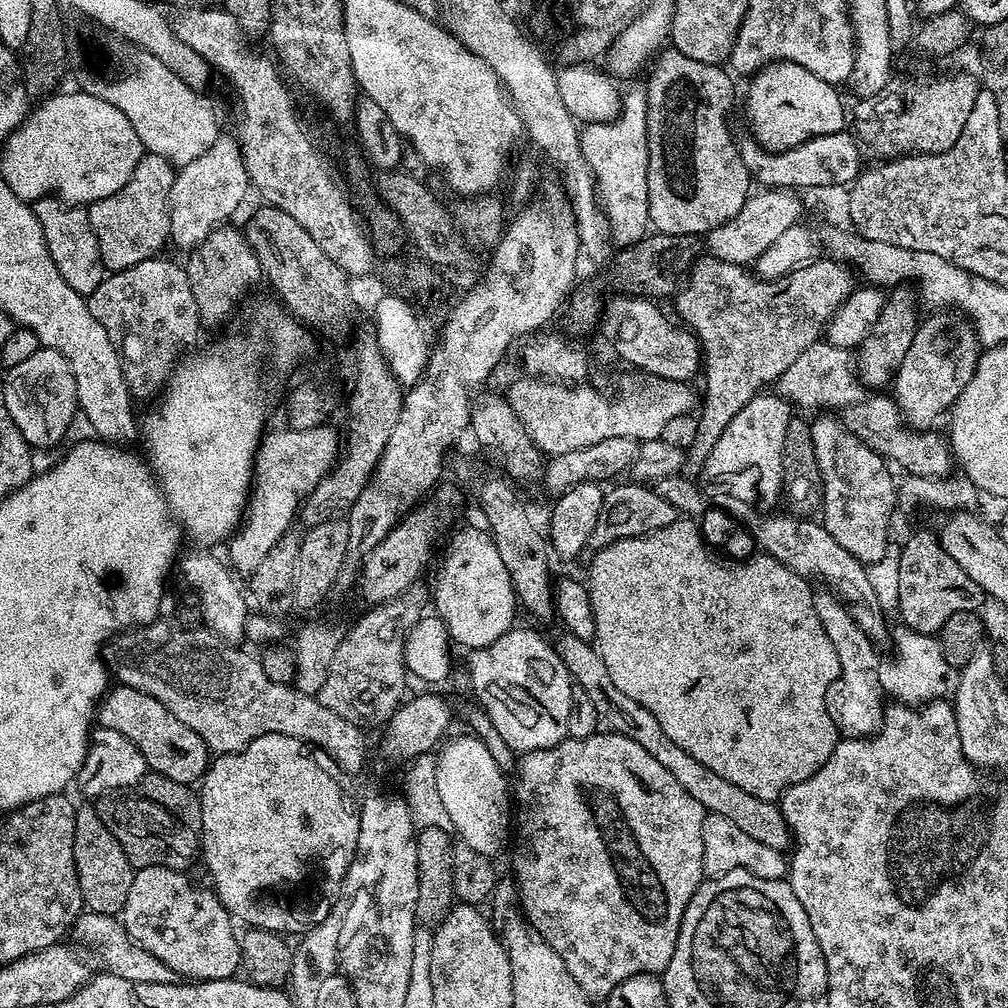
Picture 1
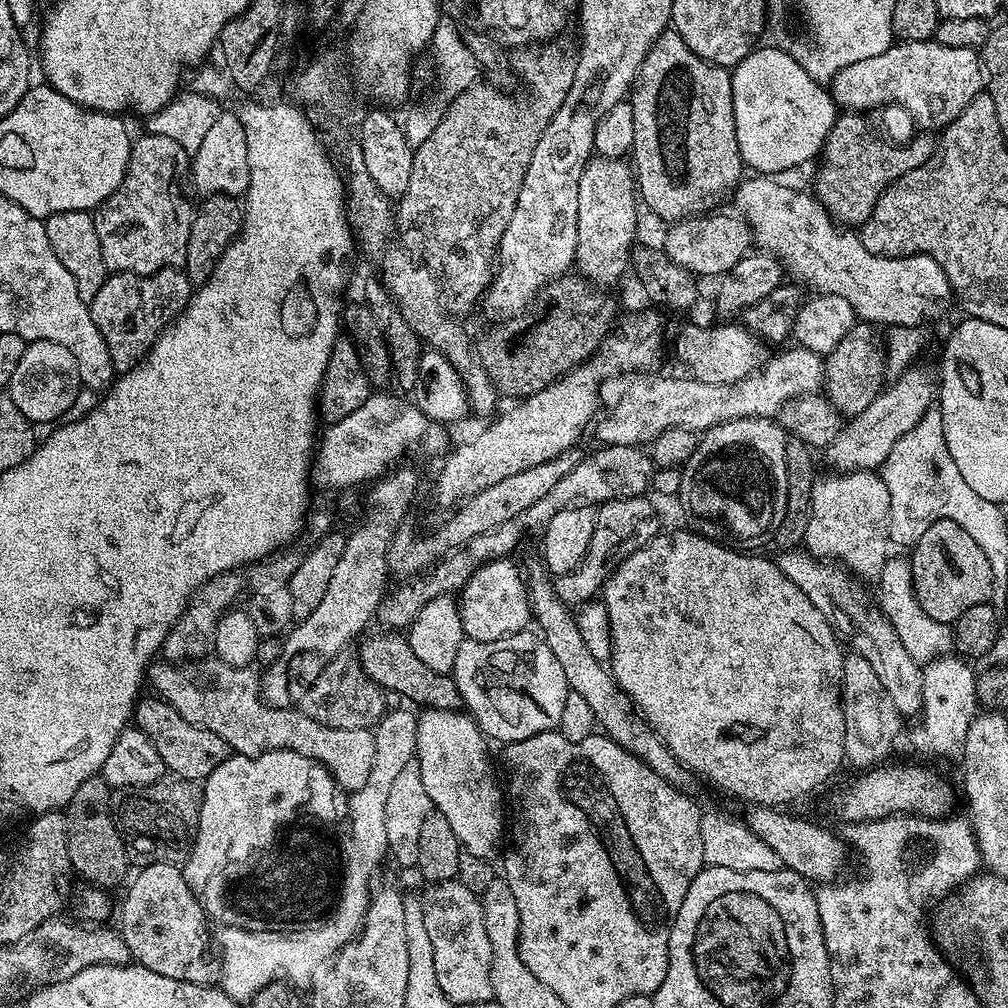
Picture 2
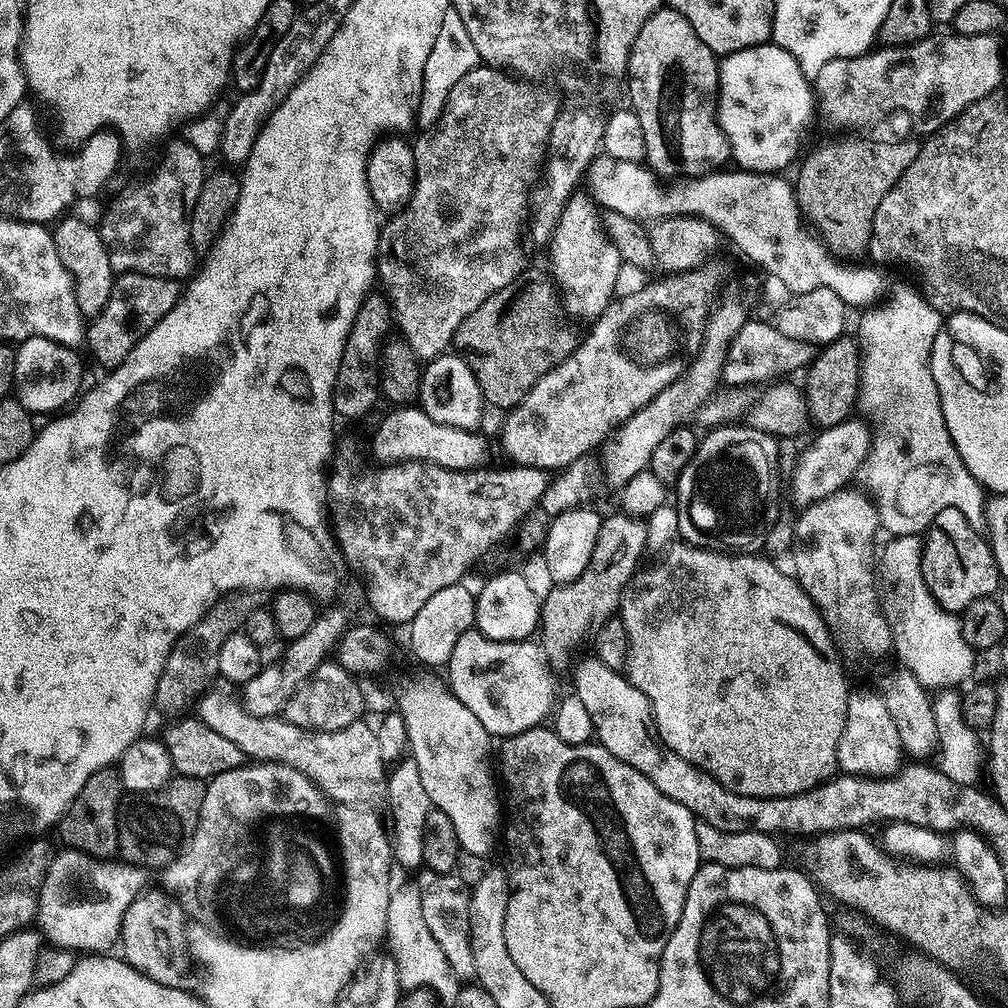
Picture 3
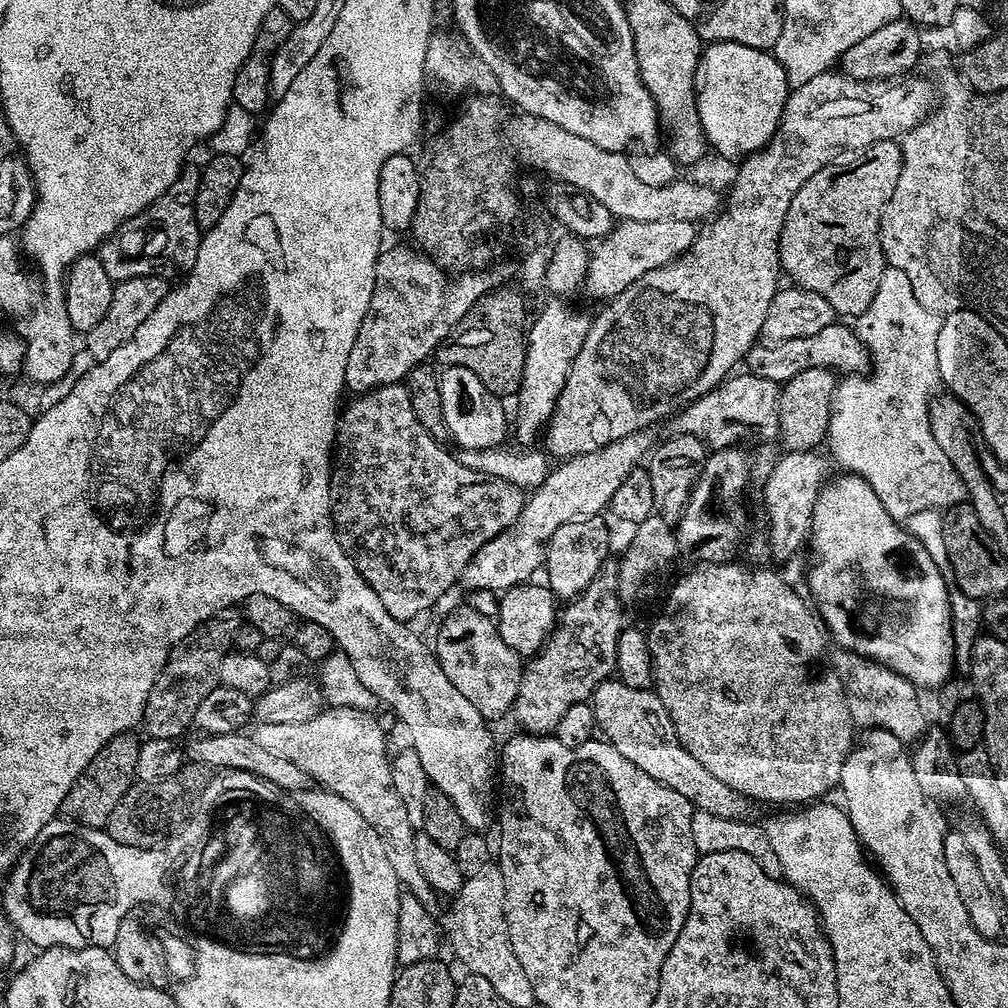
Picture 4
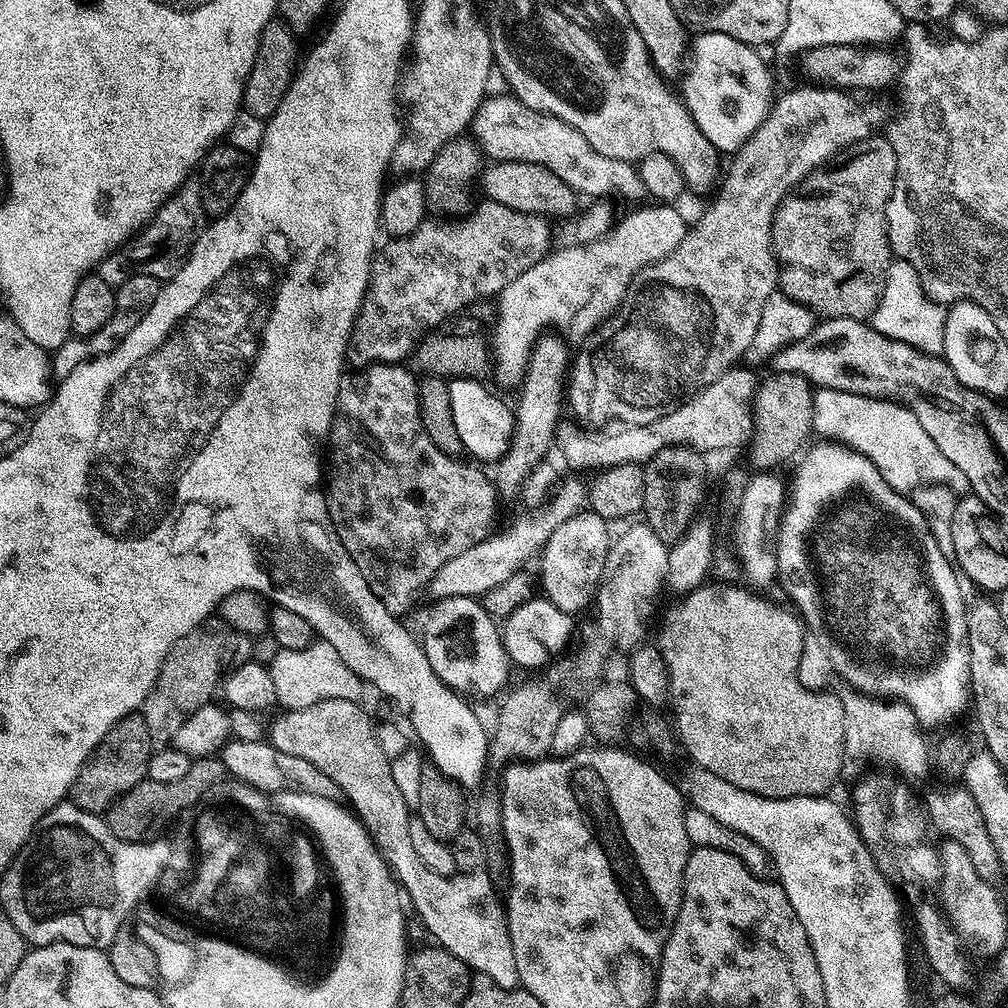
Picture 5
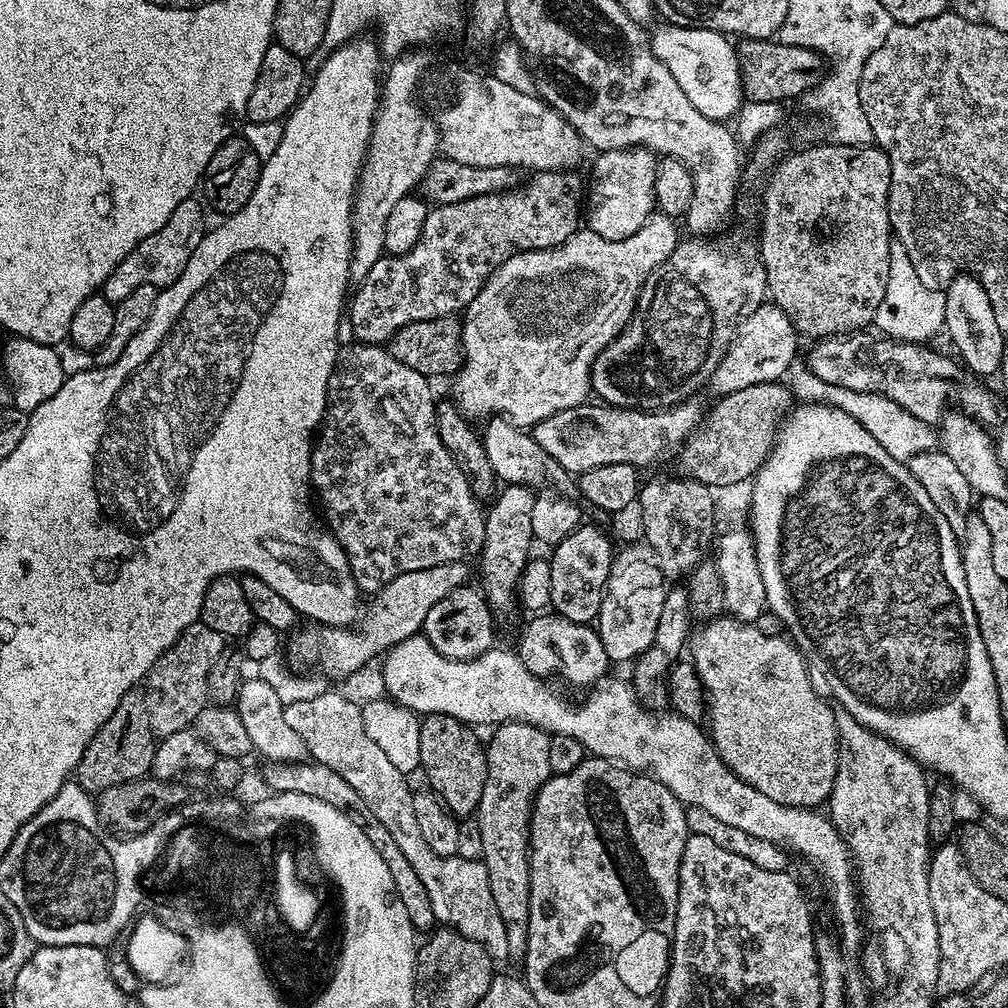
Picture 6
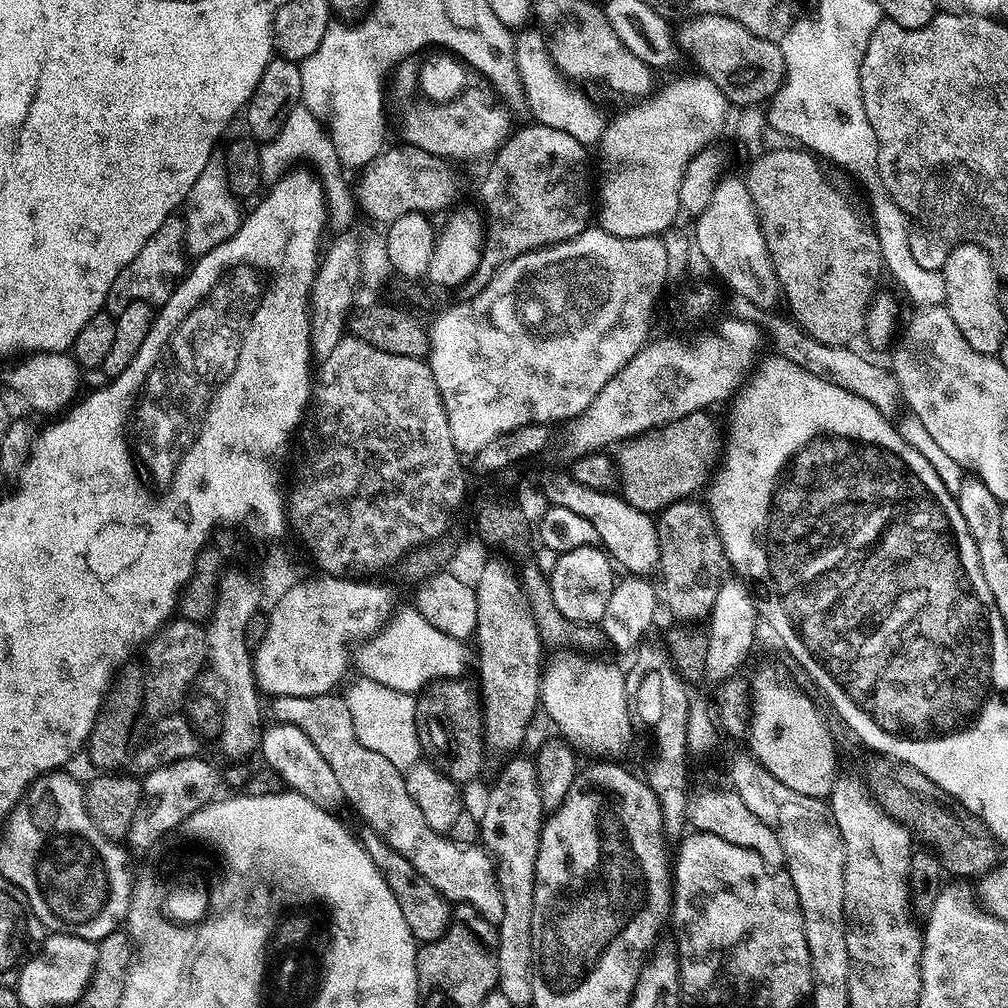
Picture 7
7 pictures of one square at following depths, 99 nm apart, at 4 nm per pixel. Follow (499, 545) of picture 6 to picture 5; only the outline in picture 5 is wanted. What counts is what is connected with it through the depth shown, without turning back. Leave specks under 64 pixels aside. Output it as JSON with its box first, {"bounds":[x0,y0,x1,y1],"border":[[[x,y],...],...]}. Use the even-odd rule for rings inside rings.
{"bounds":[494,336,570,501],"border":[[[550,336],[537,343],[528,359],[528,369],[519,387],[520,401],[515,402],[515,428],[509,450],[495,465],[494,483],[496,495],[501,501],[521,499],[524,483],[539,464],[549,459],[548,451],[553,451],[556,429],[561,423],[560,403],[566,400],[566,373],[570,368],[570,352],[563,339]]]}

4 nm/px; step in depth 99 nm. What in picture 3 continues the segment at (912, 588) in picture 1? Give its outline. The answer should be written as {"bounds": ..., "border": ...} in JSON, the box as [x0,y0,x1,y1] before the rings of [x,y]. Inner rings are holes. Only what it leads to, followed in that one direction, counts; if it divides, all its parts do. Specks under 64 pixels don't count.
{"bounds":[921,508,1001,613],"border":[[[957,508],[941,510],[928,527],[921,570],[933,598],[947,612],[963,613],[970,602],[992,596],[995,588],[1001,587],[1000,567],[996,565],[992,545],[980,535],[977,528],[970,526],[966,514]]]}

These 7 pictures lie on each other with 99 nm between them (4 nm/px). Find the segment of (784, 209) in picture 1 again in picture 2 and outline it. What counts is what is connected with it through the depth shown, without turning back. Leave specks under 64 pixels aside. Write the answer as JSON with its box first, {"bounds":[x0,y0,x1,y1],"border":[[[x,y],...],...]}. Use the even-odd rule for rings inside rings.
{"bounds":[662,214,754,278],"border":[[[701,214],[686,220],[675,221],[669,227],[672,229],[664,236],[664,244],[662,243],[662,251],[667,254],[668,259],[700,278],[723,276],[730,270],[730,266],[734,266],[734,262],[748,255],[754,244],[752,229],[739,215],[712,215],[716,214]]]}

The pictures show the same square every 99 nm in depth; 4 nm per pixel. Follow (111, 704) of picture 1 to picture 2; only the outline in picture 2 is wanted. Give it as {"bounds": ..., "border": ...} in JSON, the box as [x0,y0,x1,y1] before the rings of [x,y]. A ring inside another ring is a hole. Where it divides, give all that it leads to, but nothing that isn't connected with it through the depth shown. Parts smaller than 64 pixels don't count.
{"bounds":[134,699,230,782],"border":[[[141,699],[135,705],[134,724],[147,734],[150,742],[154,742],[154,750],[158,750],[165,769],[173,777],[197,782],[202,782],[210,774],[214,774],[214,770],[220,768],[222,762],[230,755],[227,742],[218,734],[210,734],[210,730],[202,726],[194,726],[186,722],[182,714],[178,714],[178,710],[171,708],[165,700],[151,699]]]}

